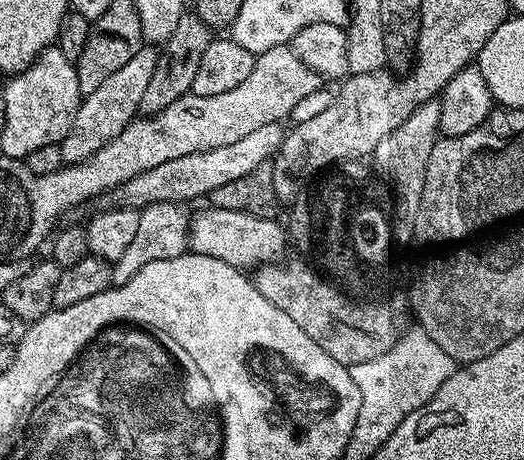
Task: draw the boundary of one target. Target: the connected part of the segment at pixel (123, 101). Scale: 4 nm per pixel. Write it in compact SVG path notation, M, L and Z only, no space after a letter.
M150 44L141 45L126 65L122 66L117 73L110 74L110 77L106 78L93 94L81 99L74 122L71 123L66 138L60 143L63 165L81 164L88 160L116 138L137 117L143 91L146 90L159 60L159 51L153 48L155 47Z

